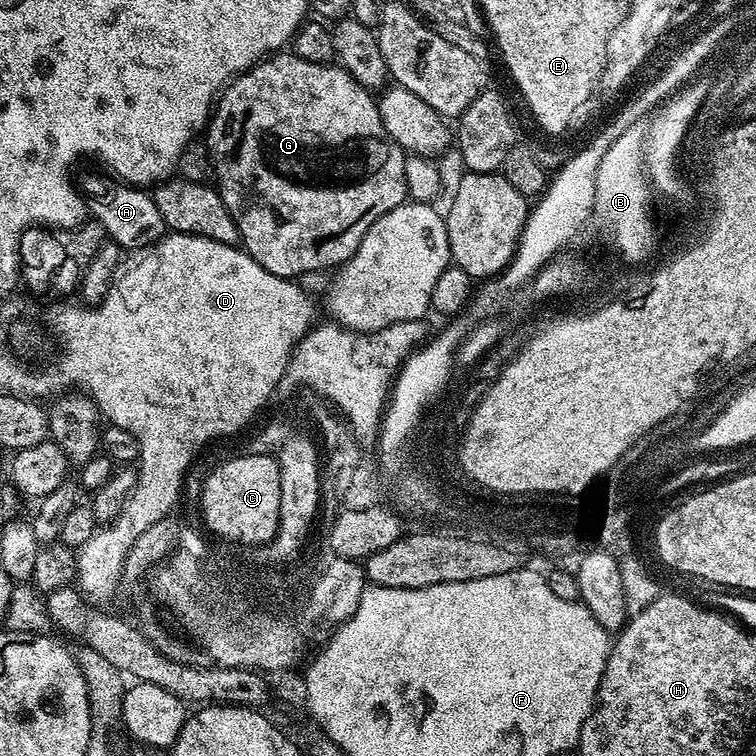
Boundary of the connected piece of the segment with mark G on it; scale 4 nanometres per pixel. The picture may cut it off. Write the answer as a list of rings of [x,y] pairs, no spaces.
[[[281,50],[269,55],[259,64],[253,64],[247,72],[239,73],[219,93],[206,125],[207,132],[206,147],[215,172],[214,184],[226,210],[230,210],[238,226],[240,244],[244,251],[254,258],[254,262],[258,262],[258,266],[270,270],[270,274],[275,276],[300,278],[296,276],[304,276],[307,272],[324,272],[327,268],[339,269],[347,264],[349,258],[358,250],[366,230],[370,230],[372,223],[382,218],[382,214],[405,203],[408,196],[408,179],[404,165],[406,153],[392,141],[390,134],[386,134],[386,126],[382,126],[379,103],[369,89],[354,82],[348,71],[335,63],[306,62],[295,56],[291,50]]]

